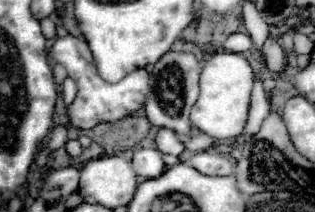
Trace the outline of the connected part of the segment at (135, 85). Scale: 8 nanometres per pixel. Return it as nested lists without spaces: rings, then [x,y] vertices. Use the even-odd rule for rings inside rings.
[[[64,36],[56,38],[54,46],[50,48],[50,60],[62,64],[68,70],[68,76],[76,80],[78,84],[78,94],[70,106],[66,106],[66,116],[70,120],[70,126],[76,126],[80,130],[90,130],[100,122],[114,122],[120,118],[126,118],[132,114],[132,110],[140,110],[146,102],[148,94],[148,72],[146,70],[134,70],[126,74],[120,82],[108,84],[104,82],[92,64],[92,54],[86,46],[84,40],[74,38],[74,36]]]

